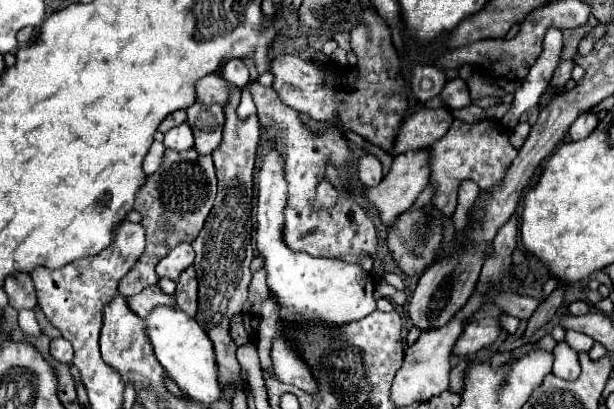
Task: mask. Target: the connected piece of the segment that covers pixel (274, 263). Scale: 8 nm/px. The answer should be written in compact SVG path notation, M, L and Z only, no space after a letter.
M267 149L265 155L261 155L261 165L257 171L257 223L255 223L255 249L263 257L263 267L267 271L267 287L271 295L275 297L279 305L279 321L283 321L283 327L295 325L347 325L351 321L363 319L369 313L375 311L375 280L374 277L361 269L359 265L351 265L339 259L319 259L311 257L303 251L287 249L283 241L283 209L287 205L287 181L285 181L285 169L283 169L283 157L277 149Z

